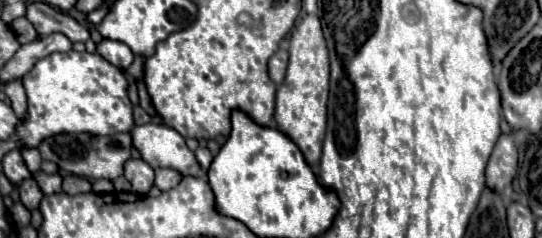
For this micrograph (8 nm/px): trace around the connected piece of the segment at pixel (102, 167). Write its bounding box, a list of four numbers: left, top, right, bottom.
[39,134,131,180]

